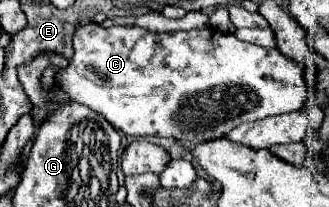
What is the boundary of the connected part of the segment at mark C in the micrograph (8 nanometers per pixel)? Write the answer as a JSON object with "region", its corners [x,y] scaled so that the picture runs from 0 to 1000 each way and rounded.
{"region":[[[267,116],[237,135],[219,188],[225,232],[225,285],[219,304],[195,338],[176,343],[164,367],[164,406],[213,473],[249,502],[267,502],[280,531],[304,541],[353,628],[377,638],[383,657],[407,657],[407,667],[432,667],[432,657],[480,657],[480,667],[529,667],[529,676],[553,676],[553,686],[578,686],[578,696],[614,696],[632,676],[657,676],[669,657],[687,657],[705,618],[742,599],[742,589],[772,589],[772,580],[796,580],[815,560],[839,560],[839,551],[875,551],[875,541],[900,541],[918,522],[918,502],[936,483],[936,396],[930,396],[930,329],[863,280],[839,232],[796,232],[778,213],[754,213],[723,193],[711,164],[681,164],[669,145],[571,145],[571,155],[456,155],[444,135],[426,126],[340,126],[340,135],[310,135],[298,116]]]}

